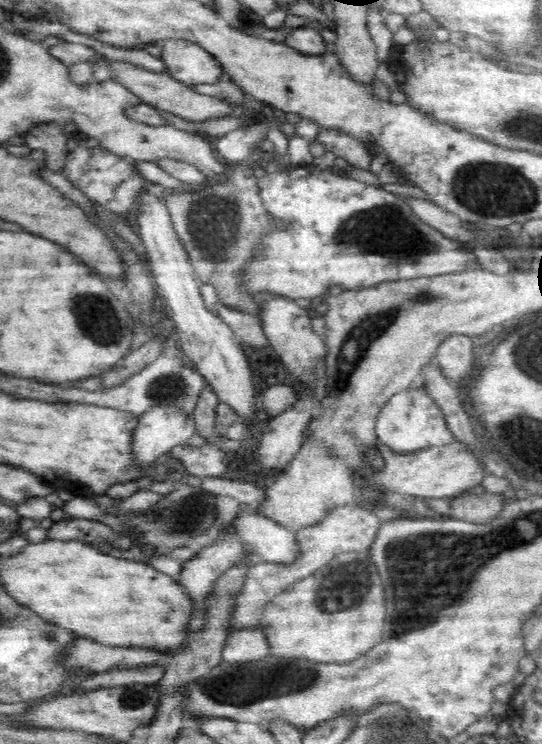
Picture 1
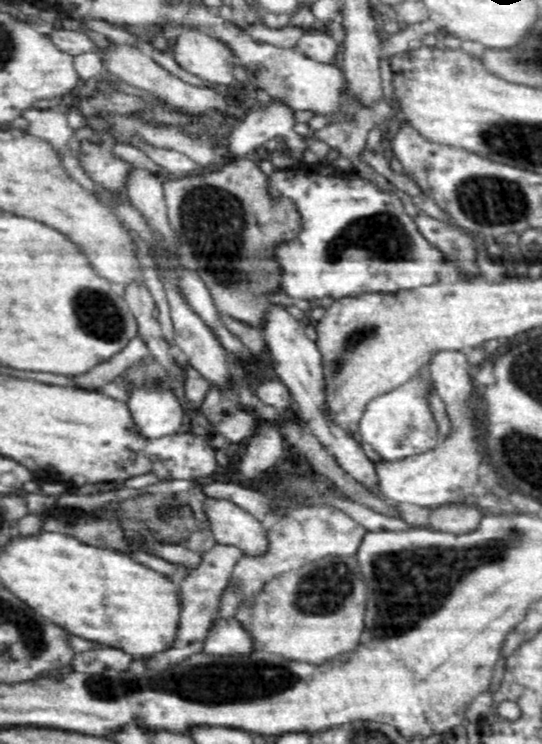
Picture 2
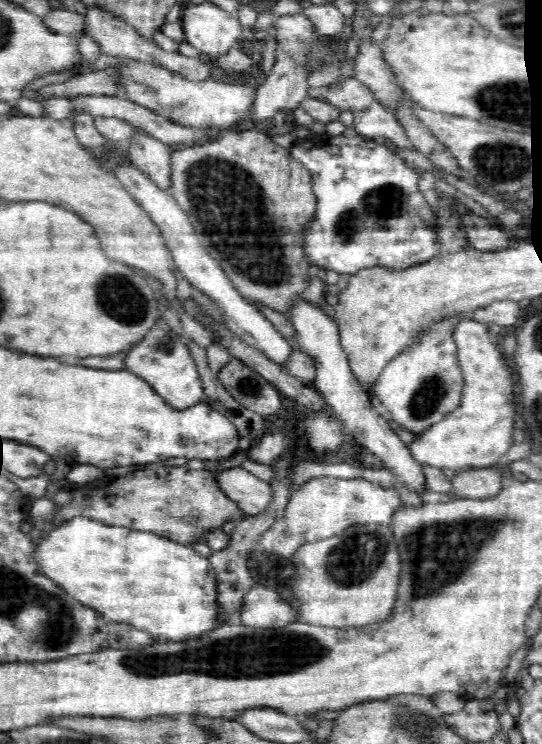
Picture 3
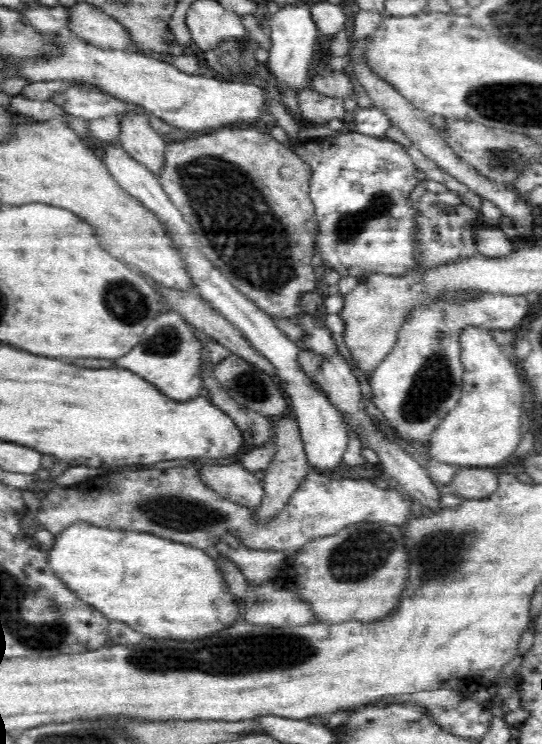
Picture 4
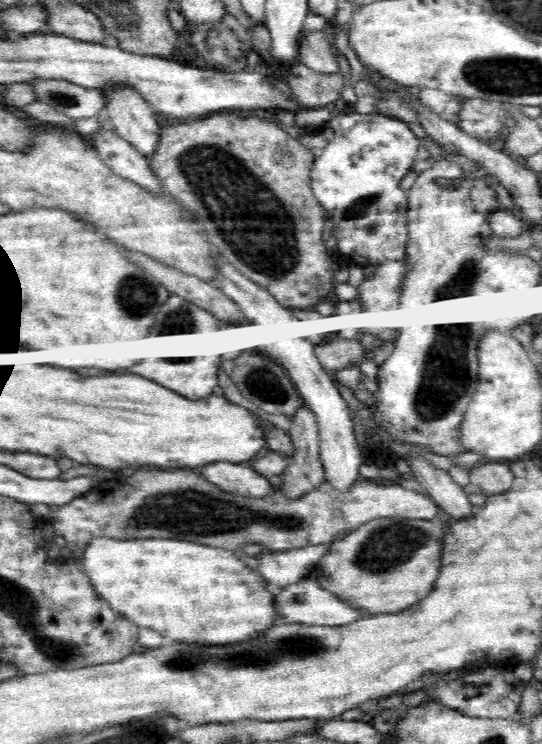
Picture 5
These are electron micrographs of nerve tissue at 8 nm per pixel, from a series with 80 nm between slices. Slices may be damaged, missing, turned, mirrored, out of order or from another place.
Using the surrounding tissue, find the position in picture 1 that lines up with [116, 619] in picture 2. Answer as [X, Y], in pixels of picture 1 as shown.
[140, 627]

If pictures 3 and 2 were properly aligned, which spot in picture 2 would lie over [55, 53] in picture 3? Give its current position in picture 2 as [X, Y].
[48, 70]

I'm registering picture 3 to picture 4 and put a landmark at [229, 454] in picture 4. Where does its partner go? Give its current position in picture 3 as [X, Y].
[229, 454]

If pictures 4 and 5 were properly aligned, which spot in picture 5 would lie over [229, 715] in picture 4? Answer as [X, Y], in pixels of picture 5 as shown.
[261, 715]

